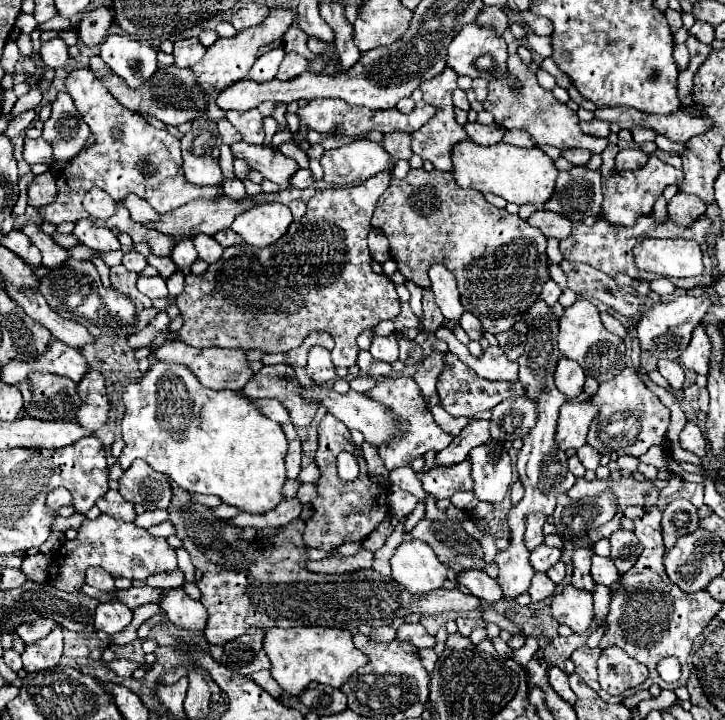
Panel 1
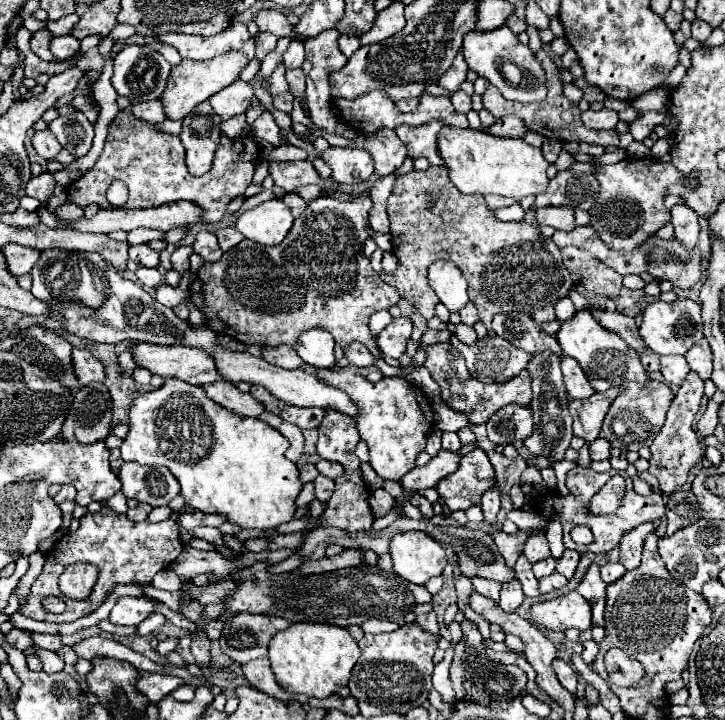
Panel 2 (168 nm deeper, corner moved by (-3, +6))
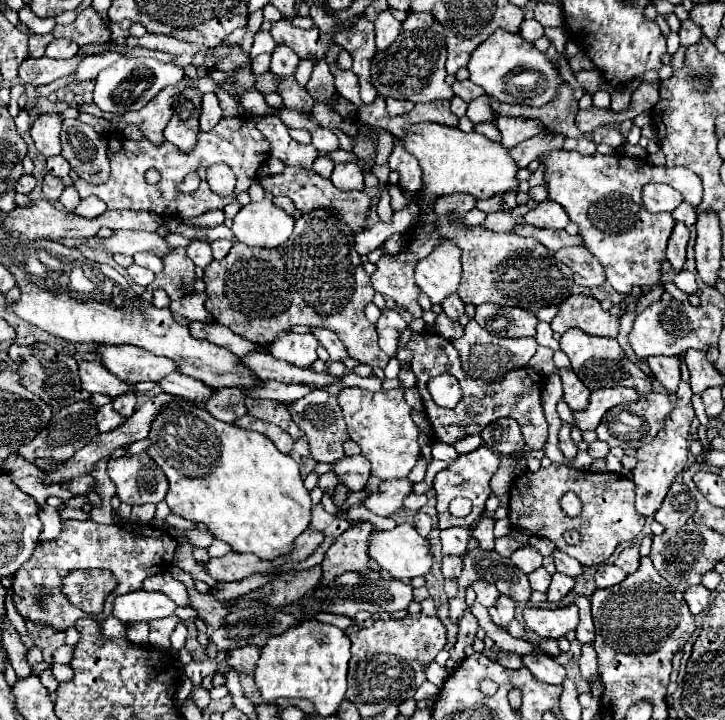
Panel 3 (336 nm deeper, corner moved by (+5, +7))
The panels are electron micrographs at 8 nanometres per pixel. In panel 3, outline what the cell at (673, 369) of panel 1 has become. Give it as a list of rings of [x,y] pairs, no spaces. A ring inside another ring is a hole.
[[[652,356],[646,360],[650,370],[656,374],[658,382],[668,390],[668,392],[676,392],[678,384],[680,384],[680,360],[678,356],[672,358],[664,358],[664,356]]]

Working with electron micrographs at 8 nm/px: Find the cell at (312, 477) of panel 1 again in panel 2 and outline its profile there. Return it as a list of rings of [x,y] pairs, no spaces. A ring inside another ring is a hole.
[[[324,459],[316,461],[316,469],[318,469],[322,475],[330,477],[330,479],[336,479],[336,477],[338,477],[338,473],[342,473],[342,467],[340,467],[340,465],[328,463],[328,461],[324,461]]]

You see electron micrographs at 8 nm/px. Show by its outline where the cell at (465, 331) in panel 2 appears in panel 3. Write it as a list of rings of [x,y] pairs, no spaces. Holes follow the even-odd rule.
[[[440,314],[436,316],[436,322],[434,322],[434,328],[440,336],[444,336],[446,340],[456,340],[464,334],[462,326],[456,322],[456,320],[450,320],[446,314]]]

